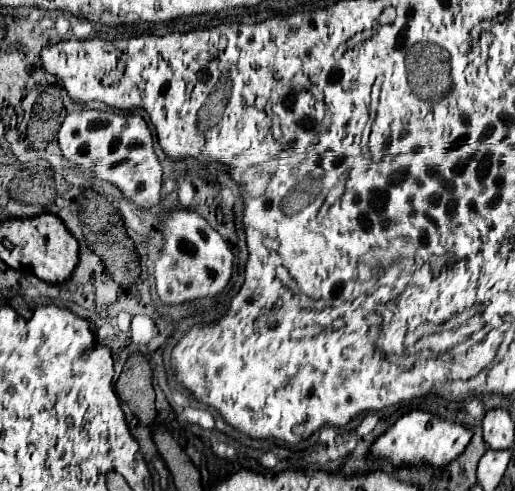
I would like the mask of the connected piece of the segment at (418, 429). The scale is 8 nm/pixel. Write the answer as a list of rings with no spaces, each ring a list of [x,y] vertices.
[[[410,410],[376,440],[370,454],[372,458],[388,458],[394,466],[430,464],[432,468],[440,468],[450,464],[456,456],[460,456],[470,438],[472,438],[470,426],[450,422],[440,416],[432,416],[426,410]]]

